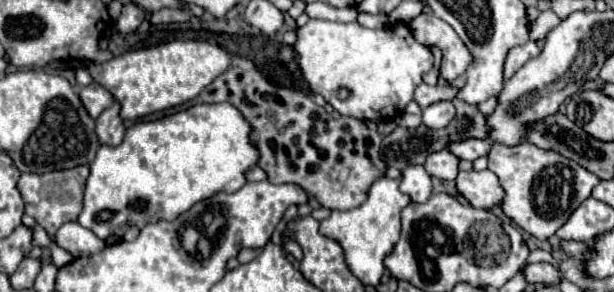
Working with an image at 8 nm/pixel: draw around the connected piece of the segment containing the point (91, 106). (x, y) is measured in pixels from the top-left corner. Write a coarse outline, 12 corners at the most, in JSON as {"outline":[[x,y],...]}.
{"outline":[[98,83],[82,87],[80,101],[92,119],[114,103]]}

